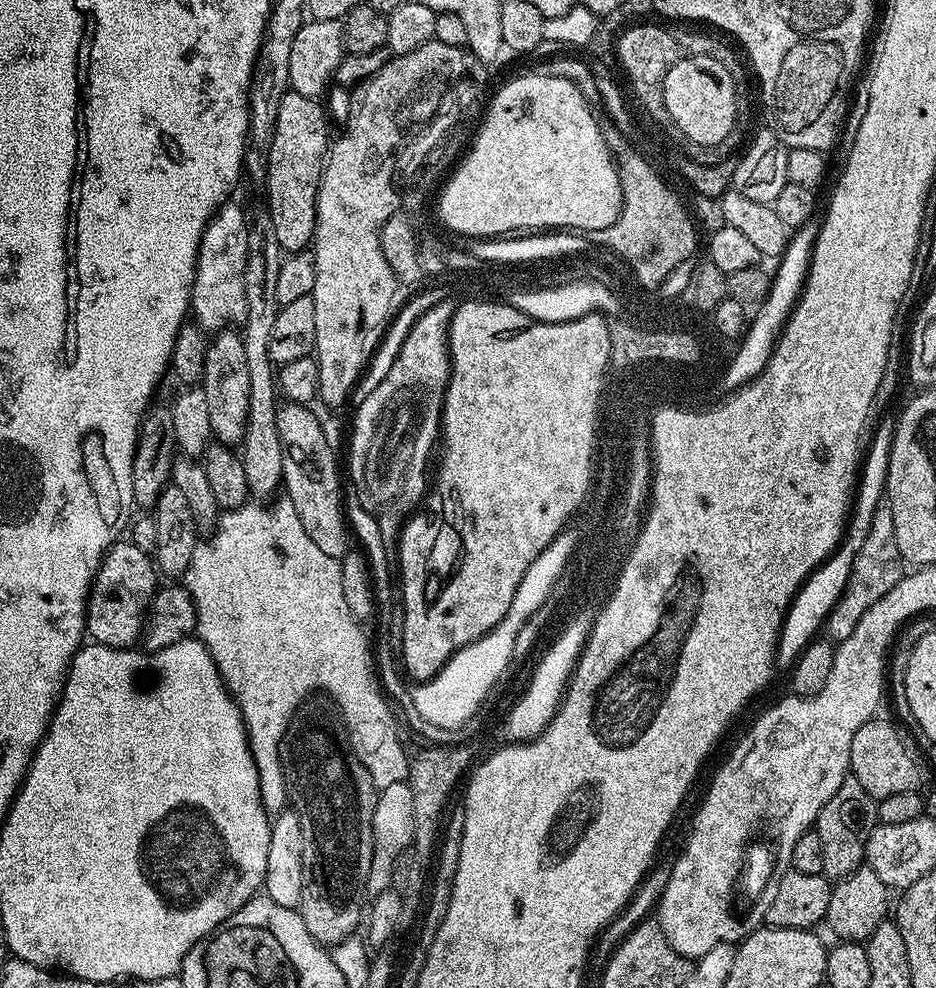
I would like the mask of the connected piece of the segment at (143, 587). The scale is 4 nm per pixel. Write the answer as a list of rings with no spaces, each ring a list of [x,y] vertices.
[[[130,542],[113,543],[100,563],[86,601],[87,635],[97,644],[131,649],[135,645],[132,643],[141,639],[148,608],[158,591],[156,580],[158,569],[149,553]]]

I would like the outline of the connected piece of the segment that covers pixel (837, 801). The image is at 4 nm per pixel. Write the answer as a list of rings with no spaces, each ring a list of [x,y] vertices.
[[[851,774],[844,779],[842,786],[838,786],[838,790],[834,790],[830,802],[822,806],[814,830],[818,838],[822,838],[823,875],[829,880],[842,880],[865,863],[864,846],[878,823],[876,806],[877,801],[870,794],[866,794],[866,790],[862,790],[862,782],[858,782],[858,778]]]

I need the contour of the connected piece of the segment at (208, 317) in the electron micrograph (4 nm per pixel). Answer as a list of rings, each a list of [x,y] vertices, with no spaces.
[[[235,202],[222,205],[212,215],[212,220],[200,239],[196,277],[192,283],[190,312],[195,323],[205,333],[215,334],[243,325],[246,318],[246,264],[249,247],[248,220],[244,217],[243,210]]]

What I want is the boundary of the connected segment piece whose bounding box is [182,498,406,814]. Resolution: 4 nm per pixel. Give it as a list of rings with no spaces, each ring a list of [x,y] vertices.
[[[286,498],[276,502],[273,508],[263,508],[260,502],[249,502],[241,508],[225,511],[205,539],[209,540],[205,544],[204,541],[197,543],[194,558],[190,558],[190,566],[182,577],[182,584],[192,595],[197,610],[195,635],[212,655],[221,678],[228,685],[228,692],[240,707],[244,729],[248,732],[248,745],[258,770],[262,806],[269,814],[285,811],[286,789],[280,765],[280,743],[296,709],[309,699],[311,688],[340,688],[344,695],[342,716],[349,737],[354,738],[356,757],[370,762],[372,780],[377,786],[406,780],[406,756],[404,760],[404,748],[400,745],[396,720],[392,717],[393,705],[382,695],[382,685],[370,682],[368,666],[364,663],[370,640],[360,629],[363,628],[361,621],[354,619],[350,606],[346,606],[340,561],[318,550],[302,526],[298,510],[294,510]]]

